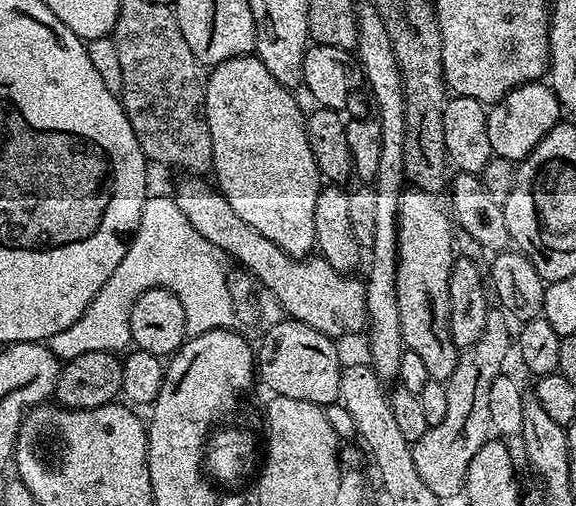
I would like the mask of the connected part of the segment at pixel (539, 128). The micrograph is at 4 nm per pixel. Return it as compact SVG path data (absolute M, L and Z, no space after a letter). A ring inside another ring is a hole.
M546 81L527 82L513 88L487 111L492 155L518 164L529 156L529 152L533 152L533 148L537 148L537 144L541 144L544 136L559 125L560 121L559 97Z

